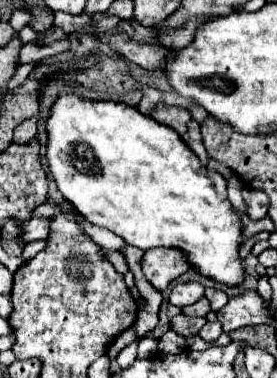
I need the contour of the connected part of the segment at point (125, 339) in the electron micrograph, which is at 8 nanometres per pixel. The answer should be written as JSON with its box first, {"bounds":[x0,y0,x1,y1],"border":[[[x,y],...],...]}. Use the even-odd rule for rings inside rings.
{"bounds":[108,326,136,359],"border":[[[135,326],[128,327],[126,329],[126,333],[122,333],[122,335],[118,335],[118,339],[112,343],[112,347],[110,347],[110,351],[108,351],[108,355],[110,355],[110,359],[114,359],[116,355],[118,355],[118,351],[122,349],[122,347],[126,347],[126,345],[130,345],[132,341],[136,339],[135,335]]]}

